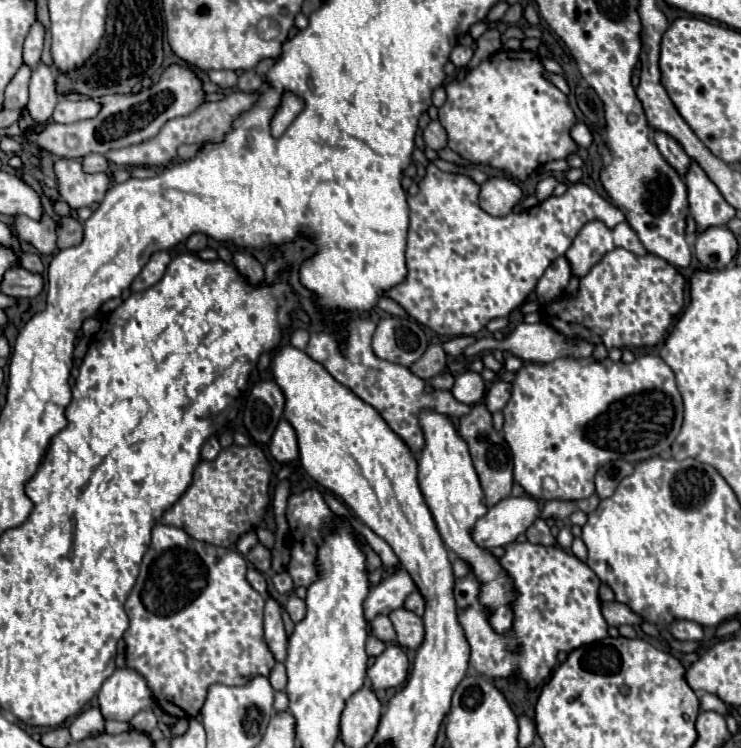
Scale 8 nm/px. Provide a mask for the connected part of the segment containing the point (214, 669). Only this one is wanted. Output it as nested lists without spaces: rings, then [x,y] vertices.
[[[154,525],[152,543],[142,559],[138,579],[124,603],[130,619],[124,641],[126,667],[132,667],[146,679],[158,707],[166,715],[192,719],[200,713],[210,685],[246,685],[258,675],[268,677],[276,665],[276,659],[264,639],[264,599],[246,581],[246,567],[246,559],[234,549],[196,541],[184,529],[172,525]]]

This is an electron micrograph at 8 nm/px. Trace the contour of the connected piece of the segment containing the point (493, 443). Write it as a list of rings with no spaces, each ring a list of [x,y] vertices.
[[[476,403],[472,411],[464,417],[460,417],[460,437],[468,443],[472,463],[476,467],[476,473],[480,477],[480,485],[486,495],[488,507],[494,507],[500,499],[508,497],[512,491],[512,453],[504,437],[494,429],[492,425],[492,413],[486,409],[484,403]]]

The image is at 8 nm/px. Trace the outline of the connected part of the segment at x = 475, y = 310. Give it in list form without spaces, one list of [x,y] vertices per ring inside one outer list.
[[[428,163],[418,193],[408,195],[408,275],[384,295],[438,335],[476,335],[490,319],[508,317],[534,291],[552,259],[566,253],[586,223],[598,219],[616,227],[624,221],[618,207],[586,185],[570,185],[566,195],[548,197],[534,209],[506,217],[484,213],[478,207],[478,193],[480,185],[468,175],[444,173]]]

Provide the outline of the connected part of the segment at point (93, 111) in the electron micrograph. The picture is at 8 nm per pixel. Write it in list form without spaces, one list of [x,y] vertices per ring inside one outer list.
[[[58,101],[52,119],[56,123],[76,123],[82,119],[92,119],[100,111],[100,105],[96,101]]]

